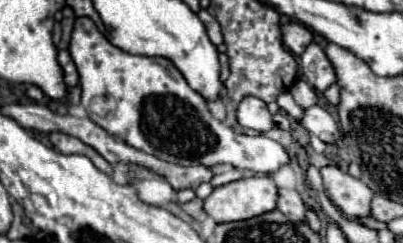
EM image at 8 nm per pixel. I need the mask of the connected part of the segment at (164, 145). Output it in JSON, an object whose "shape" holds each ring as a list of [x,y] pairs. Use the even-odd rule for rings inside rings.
{"shape":[[[78,18],[72,30],[68,52],[78,68],[80,74],[80,88],[82,88],[82,100],[80,104],[88,110],[88,116],[92,122],[102,126],[108,134],[120,136],[126,144],[144,150],[160,160],[190,166],[190,164],[204,164],[204,166],[216,166],[216,164],[232,164],[242,170],[252,170],[258,174],[272,174],[280,170],[282,166],[290,166],[290,156],[276,140],[270,140],[266,136],[246,136],[236,134],[232,128],[216,120],[208,108],[206,100],[194,92],[184,76],[178,72],[174,64],[170,64],[164,58],[148,58],[148,56],[134,56],[128,54],[116,46],[112,46],[94,26],[90,18]]]}

